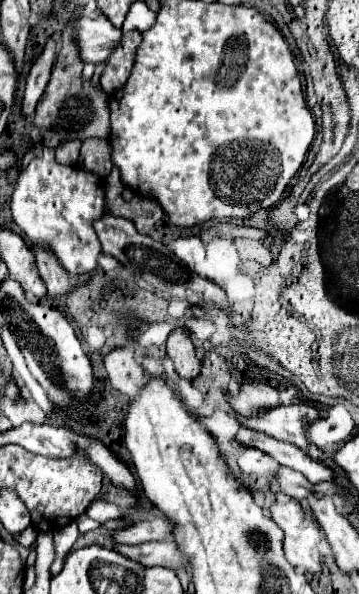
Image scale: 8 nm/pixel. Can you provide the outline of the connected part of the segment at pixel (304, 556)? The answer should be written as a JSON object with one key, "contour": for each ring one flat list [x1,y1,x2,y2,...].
{"contour":[[292,497,286,501,276,501,270,507,270,517,284,531,282,543,286,559,302,573,320,575,320,529,314,521,306,519,300,501]]}

